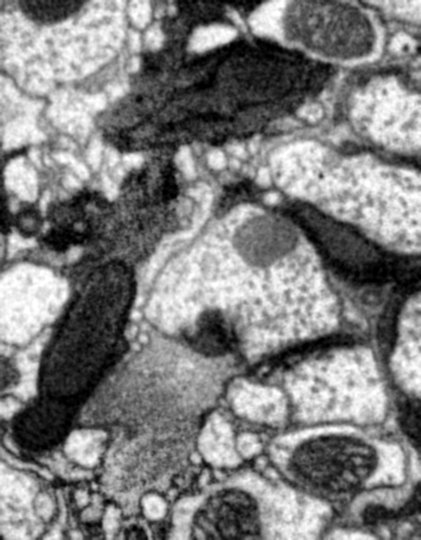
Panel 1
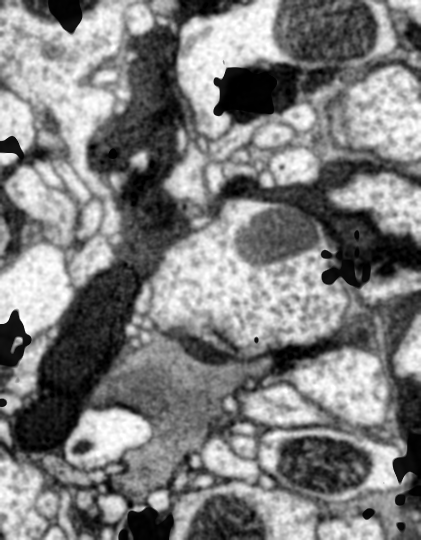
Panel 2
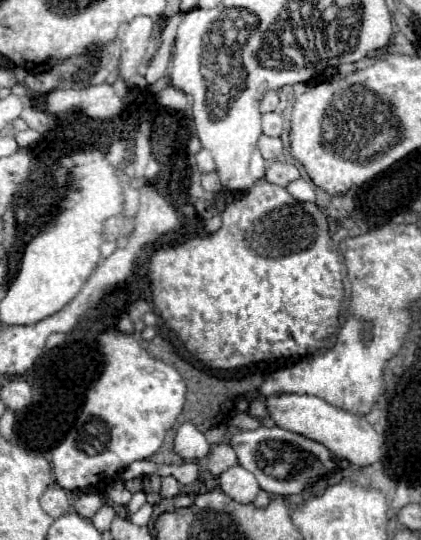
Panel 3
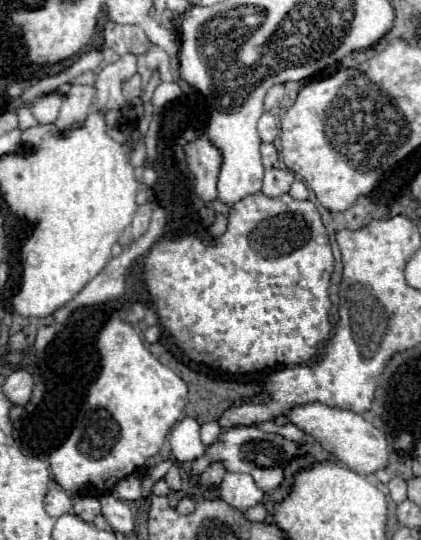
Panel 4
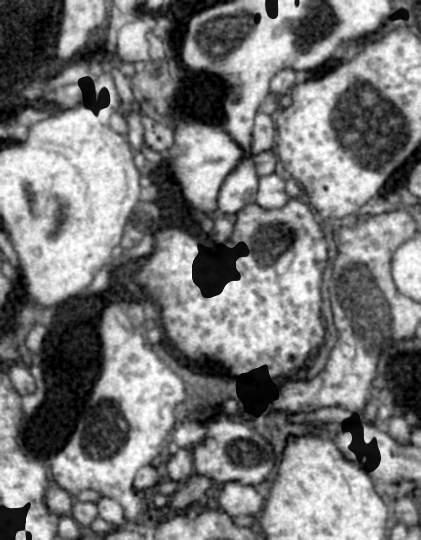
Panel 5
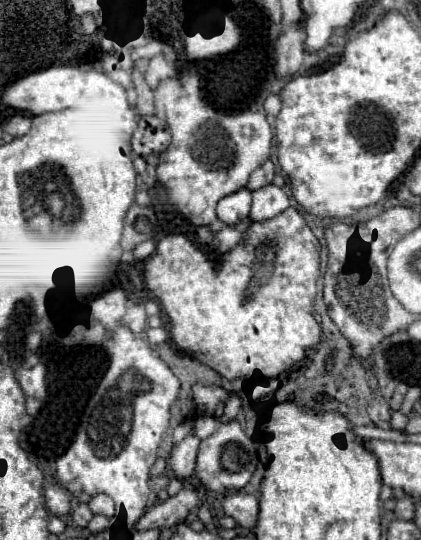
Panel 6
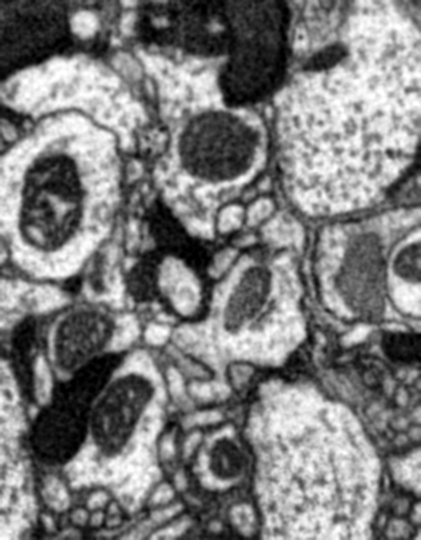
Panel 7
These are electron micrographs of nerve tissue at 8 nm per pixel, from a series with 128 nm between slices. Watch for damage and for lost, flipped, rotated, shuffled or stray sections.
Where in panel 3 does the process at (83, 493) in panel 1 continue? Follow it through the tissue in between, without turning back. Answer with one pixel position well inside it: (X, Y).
(88, 505)

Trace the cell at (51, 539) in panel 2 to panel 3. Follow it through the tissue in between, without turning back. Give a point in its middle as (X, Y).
(72, 539)

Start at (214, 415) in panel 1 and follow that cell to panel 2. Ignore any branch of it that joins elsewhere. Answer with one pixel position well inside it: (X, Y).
(219, 460)

